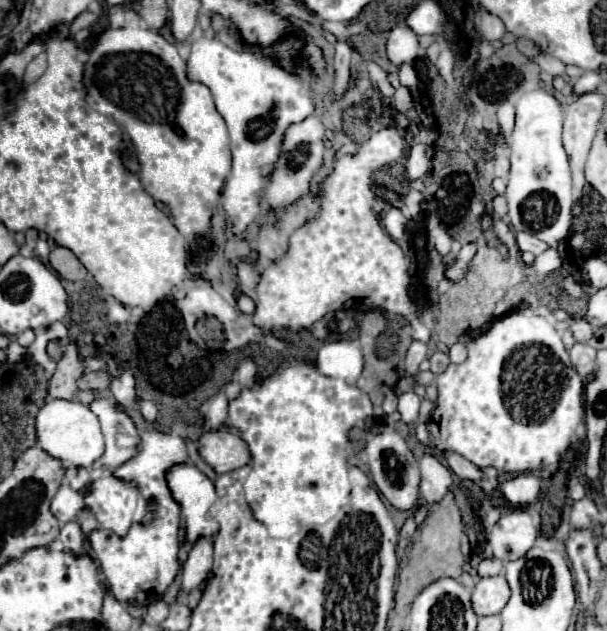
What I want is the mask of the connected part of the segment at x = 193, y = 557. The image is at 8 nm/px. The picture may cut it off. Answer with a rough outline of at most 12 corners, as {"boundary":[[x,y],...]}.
{"boundary":[[199,539],[183,563],[181,591],[197,589],[213,565],[213,539]]}

